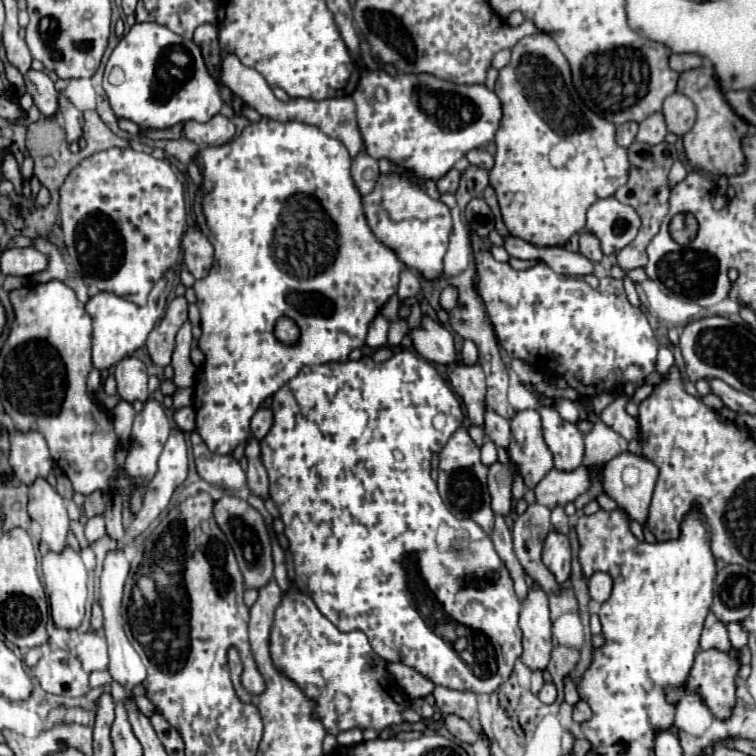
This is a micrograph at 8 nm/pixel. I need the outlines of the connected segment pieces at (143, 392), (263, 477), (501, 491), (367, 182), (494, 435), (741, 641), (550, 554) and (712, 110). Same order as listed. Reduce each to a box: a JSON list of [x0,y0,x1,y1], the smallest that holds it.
[[114,356,148,402],[246,438,268,500],[488,462,514,516],[352,152,380,196],[486,412,512,448],[728,622,748,648],[542,532,572,584],[676,64,744,176]]

